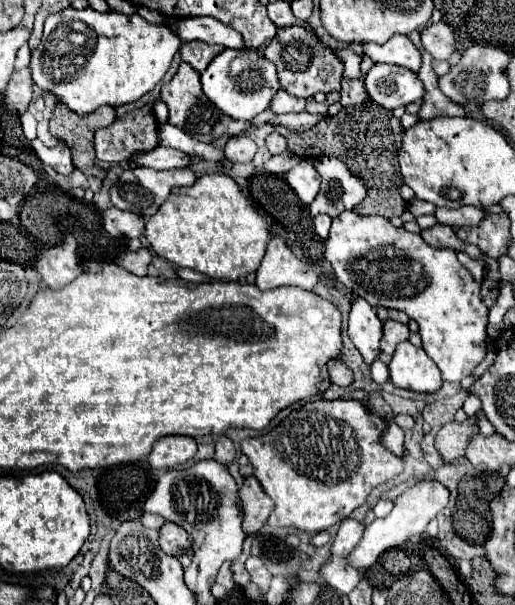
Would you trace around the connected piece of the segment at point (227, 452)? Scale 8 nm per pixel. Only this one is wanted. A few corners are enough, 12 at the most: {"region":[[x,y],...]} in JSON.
{"region":[[220,437],[214,459],[228,465],[236,457],[234,441]]}

